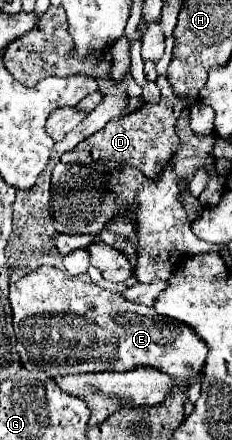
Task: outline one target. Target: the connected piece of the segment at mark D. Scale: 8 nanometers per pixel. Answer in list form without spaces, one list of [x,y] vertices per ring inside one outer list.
[[[158,77],[156,85],[162,93],[158,103],[144,103],[140,109],[128,113],[126,117],[112,119],[102,131],[94,133],[90,139],[82,141],[78,147],[64,153],[60,157],[60,161],[62,163],[94,163],[94,161],[98,161],[98,163],[106,165],[108,169],[134,165],[150,179],[158,177],[158,171],[162,171],[162,167],[168,163],[168,159],[178,149],[180,139],[174,131],[174,123],[176,123],[184,103],[174,95],[172,89],[168,89],[166,77]]]

